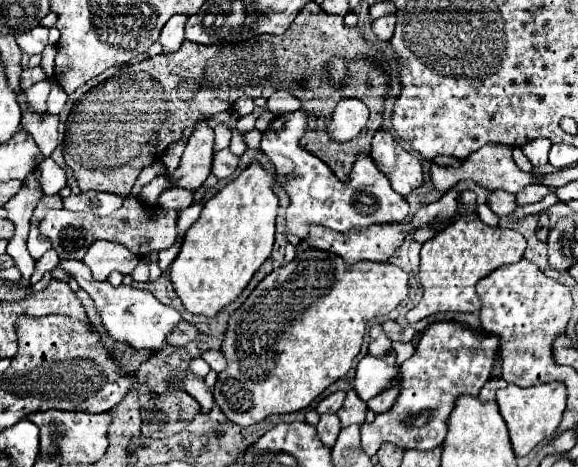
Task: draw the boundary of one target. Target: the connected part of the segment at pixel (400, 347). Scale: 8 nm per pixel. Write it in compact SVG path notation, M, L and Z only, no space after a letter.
M395 342L393 344L393 350L395 350L395 354L397 354L397 364L401 366L411 354L413 354L413 344L411 342L407 342L407 344L401 344L401 342Z

